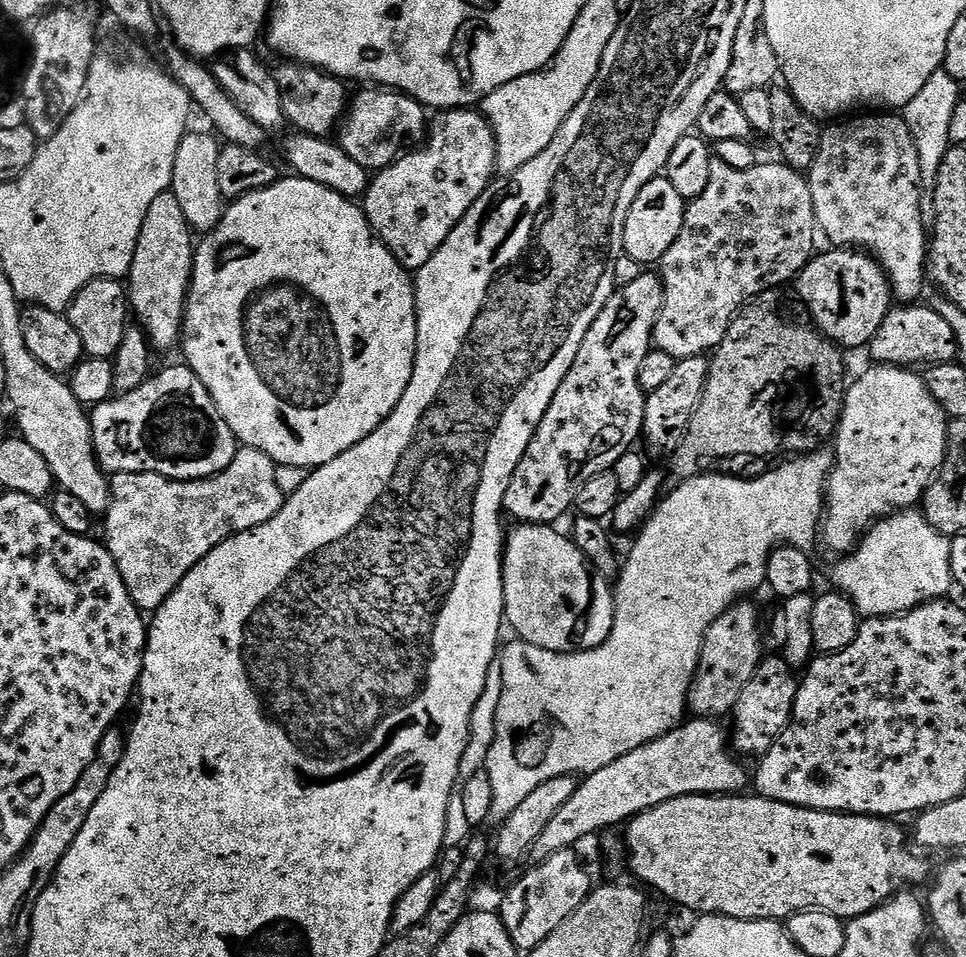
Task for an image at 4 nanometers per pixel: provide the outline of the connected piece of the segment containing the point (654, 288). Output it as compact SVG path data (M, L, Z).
M648 270L634 278L630 286L617 287L598 318L594 318L594 326L590 326L586 338L582 338L582 346L578 346L574 366L562 378L558 394L554 394L542 422L538 422L534 438L530 438L530 446L526 446L526 454L522 454L522 462L518 462L510 486L506 486L504 512L512 515L513 521L555 525L555 520L573 511L578 490L588 479L612 471L622 454L633 451L632 443L641 439L644 430L646 393L640 384L640 371L648 352L654 348L656 323L663 305L664 283L655 271Z

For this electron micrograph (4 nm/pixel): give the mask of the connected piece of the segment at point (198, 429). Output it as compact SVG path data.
M187 366L168 368L165 372L158 373L157 376L156 373L149 375L148 379L142 382L142 386L117 395L115 398L106 401L105 404L95 405L91 409L90 419L92 422L92 441L96 447L96 457L100 462L100 467L109 474L117 472L153 472L154 474L162 474L171 480L205 480L222 470L226 470L226 466L230 466L230 462L234 462L238 451L238 441L234 430L230 430L230 426L226 426L226 418L222 418L222 414L218 414L218 406L214 406L214 398L210 398L206 386L202 386L198 374L194 374L192 369Z

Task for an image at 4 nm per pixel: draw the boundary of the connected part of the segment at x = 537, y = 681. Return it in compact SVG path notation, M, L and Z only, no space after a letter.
M821 450L818 452L810 452L807 454L797 455L795 458L788 458L785 464L777 463L771 470L762 473L755 478L741 478L739 476L721 476L719 474L709 474L707 476L695 476L690 478L686 482L682 482L678 487L671 489L657 503L655 512L648 517L648 523L640 529L638 535L635 537L636 545L632 548L632 553L628 556L628 561L623 561L621 570L619 572L618 584L620 589L616 592L616 613L612 616L612 629L608 632L608 637L605 638L604 644L600 644L597 648L592 648L589 652L576 652L572 650L569 652L555 652L554 650L542 650L538 646L530 646L524 640L519 638L513 639L513 644L505 643L502 648L502 655L499 657L498 663L502 670L502 698L498 698L498 718L496 719L496 725L494 726L494 746L490 746L490 754L488 755L488 762L486 765L486 771L490 774L490 786L494 786L494 802L490 806L490 817L493 821L502 822L510 814L514 814L514 806L518 806L524 801L531 792L538 786L542 786L542 782L550 782L550 778L558 778L559 776L575 776L583 778L590 772L597 772L602 770L602 766L610 766L610 762L616 761L618 758L622 758L622 754L630 754L630 750L638 750L638 746L642 746L646 742L650 742L654 738L658 738L662 734L666 734L672 728L675 728L677 724L681 723L685 719L686 709L688 706L688 691L692 685L692 679L696 673L696 667L698 666L698 658L700 657L700 651L702 650L702 642L704 641L704 635L706 630L718 619L718 617L727 610L729 606L735 604L737 600L745 599L756 587L763 585L766 581L766 566L768 565L768 559L770 554L781 544L789 544L795 548L803 548L805 550L811 549L811 544L818 540L818 529L822 524L822 517L824 515L824 509L826 507L826 485L828 482L828 474L832 470L834 463L834 456L831 451Z

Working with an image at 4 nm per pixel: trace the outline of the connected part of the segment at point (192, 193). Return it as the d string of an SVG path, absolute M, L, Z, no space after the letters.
M195 130L185 133L178 146L172 175L171 191L181 203L188 224L198 234L212 232L224 216L226 207L218 183L218 154L222 146L219 139L212 136Z

